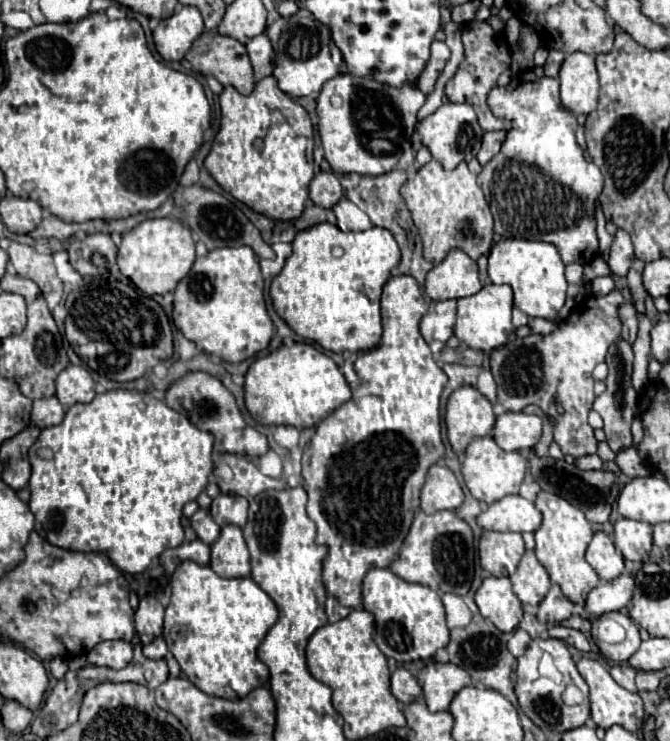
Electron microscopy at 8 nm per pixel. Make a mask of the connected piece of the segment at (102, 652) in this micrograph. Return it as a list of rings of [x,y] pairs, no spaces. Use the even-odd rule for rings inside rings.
[[[101,641],[87,653],[87,663],[111,669],[123,669],[133,657],[133,647],[125,641]]]

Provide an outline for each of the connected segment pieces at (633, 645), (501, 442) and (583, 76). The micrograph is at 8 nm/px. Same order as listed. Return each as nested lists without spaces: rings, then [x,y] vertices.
[[[619,615],[621,619],[621,625],[627,629],[627,637],[625,637],[625,641],[621,641],[621,643],[617,643],[617,645],[607,645],[607,643],[597,643],[599,645],[599,649],[601,649],[601,653],[607,657],[607,659],[611,659],[611,661],[615,661],[615,663],[623,663],[623,661],[627,661],[637,649],[639,649],[639,645],[641,645],[641,637],[639,637],[639,627],[629,619],[629,617],[625,617],[625,615]]]
[[[503,413],[497,417],[493,439],[505,451],[529,451],[543,433],[543,419],[527,413]]]
[[[575,51],[565,57],[559,73],[561,103],[575,115],[591,113],[599,101],[599,77],[595,57]]]

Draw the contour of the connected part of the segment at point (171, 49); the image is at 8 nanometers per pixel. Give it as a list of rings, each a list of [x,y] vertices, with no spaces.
[[[183,7],[169,19],[159,21],[153,31],[155,49],[165,61],[181,61],[203,31],[205,27],[199,9]]]

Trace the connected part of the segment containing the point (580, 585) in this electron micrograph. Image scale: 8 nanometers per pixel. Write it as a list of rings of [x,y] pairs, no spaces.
[[[539,491],[535,505],[543,513],[543,523],[535,531],[535,541],[537,541],[535,553],[537,553],[537,559],[547,569],[551,581],[561,587],[563,595],[569,601],[573,601],[575,605],[583,607],[585,605],[585,597],[599,583],[599,577],[597,577],[595,569],[585,561],[585,549],[587,549],[589,541],[593,539],[593,527],[585,519],[581,509],[569,505],[563,497],[557,497],[553,493]]]

